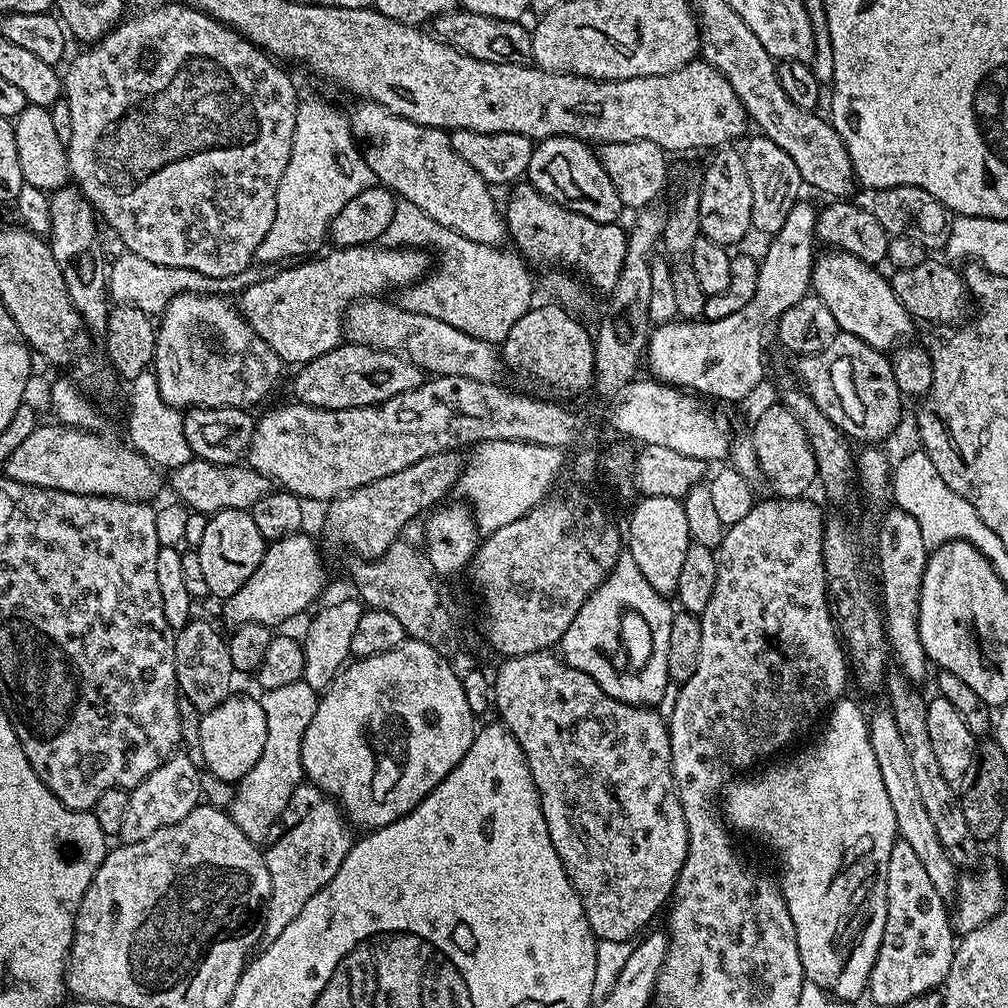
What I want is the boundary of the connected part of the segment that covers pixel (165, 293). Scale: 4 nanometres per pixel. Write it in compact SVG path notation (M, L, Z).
M125 251L116 261L111 261L108 273L108 294L116 304L132 304L147 316L159 317L171 300L182 294L199 292L201 294L239 294L245 288L254 286L262 279L259 267L250 266L244 272L230 274L226 278L210 278L206 274L198 274L198 270L182 270L170 266L158 266L154 262L146 262L146 258L138 258L138 254Z

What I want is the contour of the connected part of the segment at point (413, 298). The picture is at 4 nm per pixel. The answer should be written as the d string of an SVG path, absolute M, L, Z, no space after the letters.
M401 199L397 203L383 243L390 248L423 248L434 254L434 267L428 275L399 293L400 307L414 314L438 318L438 322L446 322L462 334L500 346L512 332L514 322L534 306L529 265L519 255L503 252L505 249L495 244L476 242L434 222L414 202Z

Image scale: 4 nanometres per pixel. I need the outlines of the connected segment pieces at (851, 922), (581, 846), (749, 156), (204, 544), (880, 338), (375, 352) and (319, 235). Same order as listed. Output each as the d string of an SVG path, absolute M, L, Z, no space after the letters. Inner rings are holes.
M841 698L832 705L826 716L828 725L825 726L824 733L821 734L817 744L812 744L809 748L802 749L797 756L792 756L789 760L784 760L781 764L766 769L761 776L756 776L753 780L737 779L735 782L729 783L726 788L726 797L728 796L726 820L737 833L739 833L738 831L753 832L754 835L761 836L772 847L773 854L780 859L778 883L786 906L790 910L790 918L794 918L794 934L798 938L798 954L802 958L805 977L827 993L831 993L837 1000L856 1002L860 995L863 997L867 993L870 970L874 970L874 962L878 958L878 946L882 942L882 934L886 926L888 917L886 874L890 866L892 847L897 842L898 833L894 818L894 806L890 806L890 794L886 794L886 782L882 782L882 770L878 766L878 758L874 758L874 746L870 746L869 719L866 714L864 716L854 701L848 699Z
M545 650L521 656L509 656L503 663L504 665L497 670L496 676L494 672L494 712L496 708L497 714L500 715L497 716L499 723L508 728L510 734L514 734L518 746L522 746L522 754L530 766L534 786L540 795L542 814L550 830L550 842L554 850L558 850L558 858L564 863L564 869L574 890L580 895L582 906L586 910L586 918L590 922L590 930L597 941L620 942L639 937L649 927L647 924L659 914L660 907L662 912L665 905L671 901L676 891L676 879L686 862L688 853L688 823L672 777L672 755L665 717L663 715L660 717L651 707L616 700L606 690L602 690L602 686L598 686L598 682L594 682L590 674L568 667L555 651Z
M759 134L745 148L742 148L746 175L750 177L750 194L754 194L754 206L752 207L752 226L758 233L768 232L774 234L786 226L786 218L790 210L801 199L800 188L802 181L798 174L798 166L794 166L794 158L782 150L770 138Z
M222 510L208 516L206 534L202 534L202 542L195 549L198 562L202 562L202 575L206 578L206 586L214 597L227 598L233 596L252 574L258 570L258 564L264 557L266 541L254 523L251 511Z
M824 250L824 253L815 257L812 266L812 286L811 291L818 297L822 298L822 302L826 302L826 306L830 309L830 314L834 314L834 318L838 322L838 326L842 332L849 332L858 338L862 338L862 342L866 342L870 346L881 350L892 350L897 347L898 342L903 341L903 336L911 330L914 325L914 318L902 306L902 302L898 302L898 298L894 294L892 285L887 275L880 273L879 267L868 264L862 258L858 258L849 252L837 252L835 250Z
M342 342L334 350L314 358L310 362L299 365L295 369L296 377L292 380L292 392L301 404L309 404L311 408L322 410L350 410L351 408L372 408L375 404L384 404L398 394L412 392L422 386L426 379L423 368L412 362L401 352L391 352L385 348L371 348L365 344Z
M301 99L296 110L290 162L286 162L282 182L278 182L274 222L266 238L262 238L262 246L258 246L256 260L261 265L279 265L315 253L315 248L329 239L328 227L342 206L354 194L362 194L362 190L376 183L376 176L366 166L360 145L352 134L349 117L324 100Z

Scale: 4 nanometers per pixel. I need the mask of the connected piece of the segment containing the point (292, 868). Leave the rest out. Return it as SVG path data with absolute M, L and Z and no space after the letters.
M302 782L294 794L290 794L286 810L282 810L278 822L274 822L262 848L266 868L270 870L270 902L264 919L265 945L274 943L278 934L302 914L306 902L338 874L338 866L342 866L354 843L351 830L339 803L315 784Z

